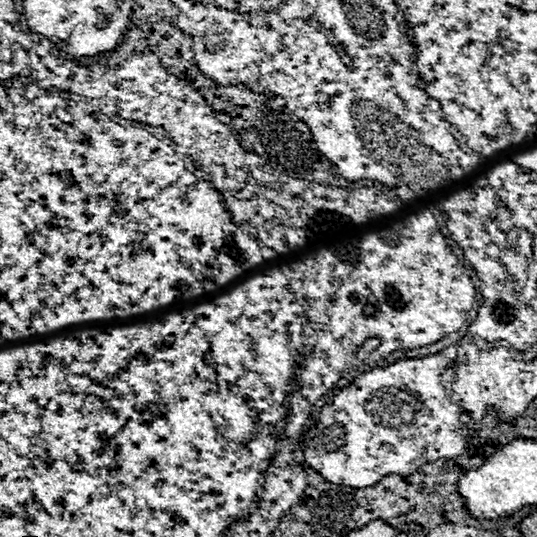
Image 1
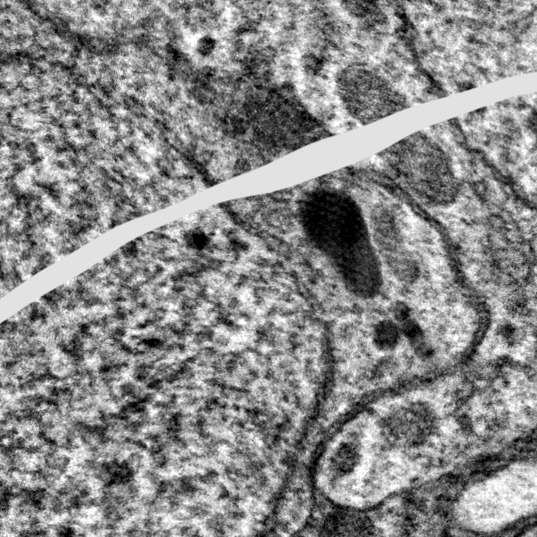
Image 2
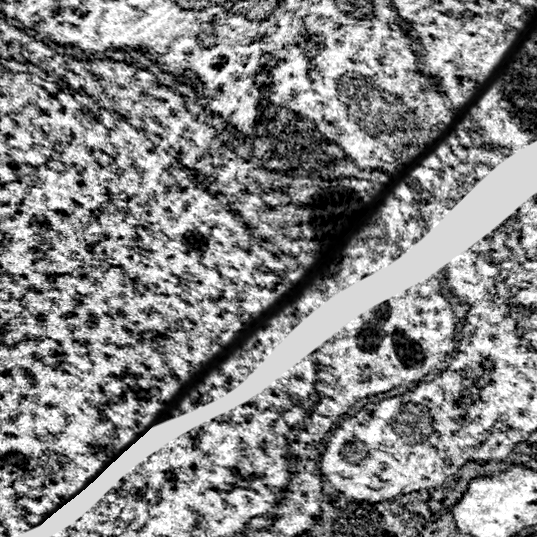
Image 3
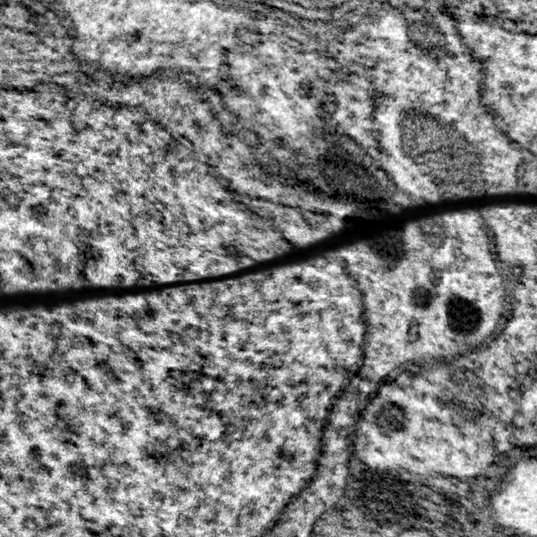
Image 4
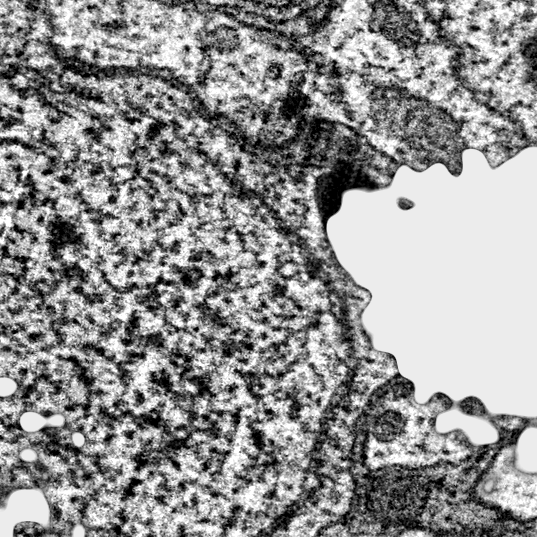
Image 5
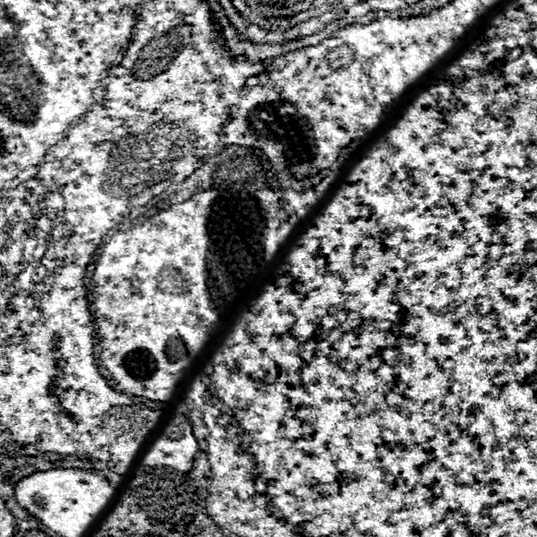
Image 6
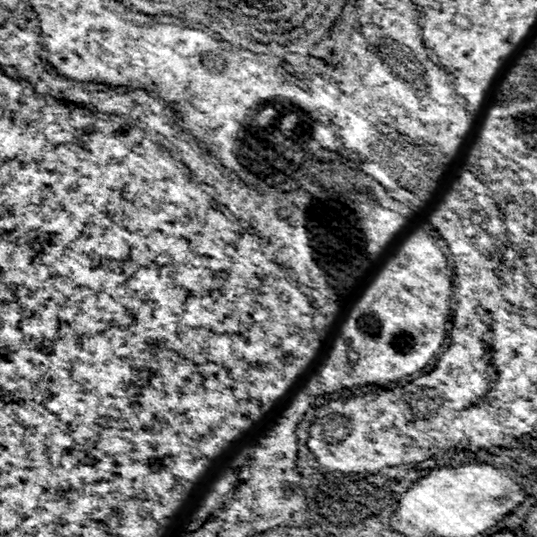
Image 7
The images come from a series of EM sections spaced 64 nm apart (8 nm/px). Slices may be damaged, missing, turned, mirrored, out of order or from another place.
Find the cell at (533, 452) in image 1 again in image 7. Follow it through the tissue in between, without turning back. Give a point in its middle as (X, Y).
(460, 502)

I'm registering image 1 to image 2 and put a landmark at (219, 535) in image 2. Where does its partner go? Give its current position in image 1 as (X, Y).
(203, 515)

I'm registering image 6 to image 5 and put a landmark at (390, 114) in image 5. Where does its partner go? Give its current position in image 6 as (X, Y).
(179, 135)

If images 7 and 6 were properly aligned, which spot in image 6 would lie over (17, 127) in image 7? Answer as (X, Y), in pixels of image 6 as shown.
(512, 110)

